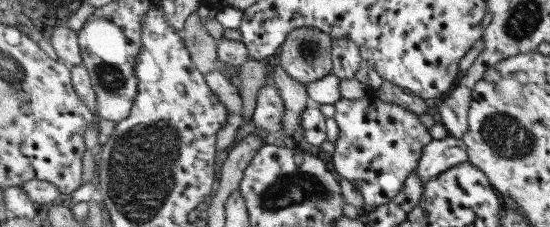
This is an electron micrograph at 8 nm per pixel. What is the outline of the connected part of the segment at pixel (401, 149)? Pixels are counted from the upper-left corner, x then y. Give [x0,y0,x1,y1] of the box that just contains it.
[330,93,434,210]

